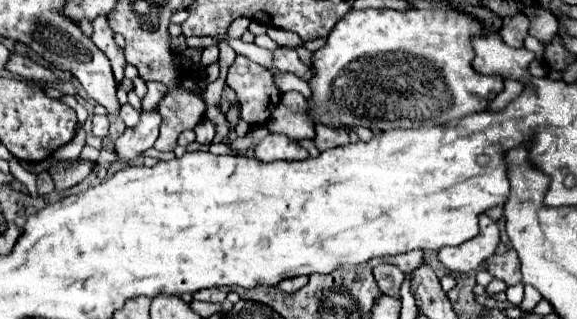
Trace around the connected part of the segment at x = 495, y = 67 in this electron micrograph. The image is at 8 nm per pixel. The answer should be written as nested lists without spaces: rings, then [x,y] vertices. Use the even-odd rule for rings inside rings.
[[[486,33],[484,37],[476,37],[472,39],[472,45],[476,51],[472,65],[478,73],[502,75],[504,79],[514,77],[528,85],[528,65],[530,61],[534,61],[534,53],[530,53],[528,49],[512,49],[504,45],[498,33]]]

